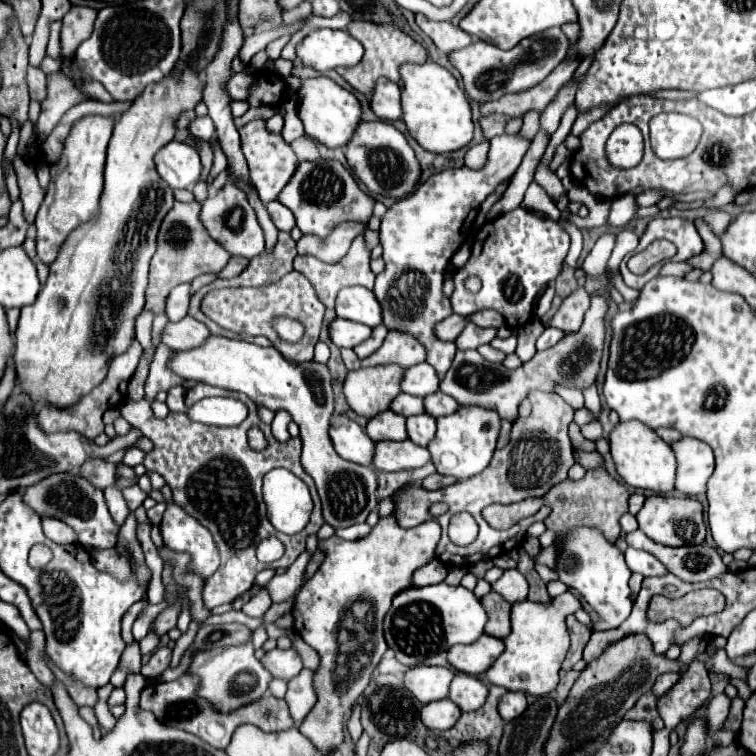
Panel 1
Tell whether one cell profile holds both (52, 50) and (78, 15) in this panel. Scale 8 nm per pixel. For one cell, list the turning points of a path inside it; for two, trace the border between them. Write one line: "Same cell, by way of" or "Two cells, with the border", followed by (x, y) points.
Two cells, with the border (62, 21), (62, 30), (60, 31), (60, 43), (62, 48), (63, 60)

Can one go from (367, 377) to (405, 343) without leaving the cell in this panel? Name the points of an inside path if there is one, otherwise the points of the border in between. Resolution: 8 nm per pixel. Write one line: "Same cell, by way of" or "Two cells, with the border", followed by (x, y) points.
Two cells, with the border (362, 367), (370, 368), (373, 366), (380, 366), (393, 363), (398, 364), (399, 366), (401, 366), (401, 368), (404, 369)

